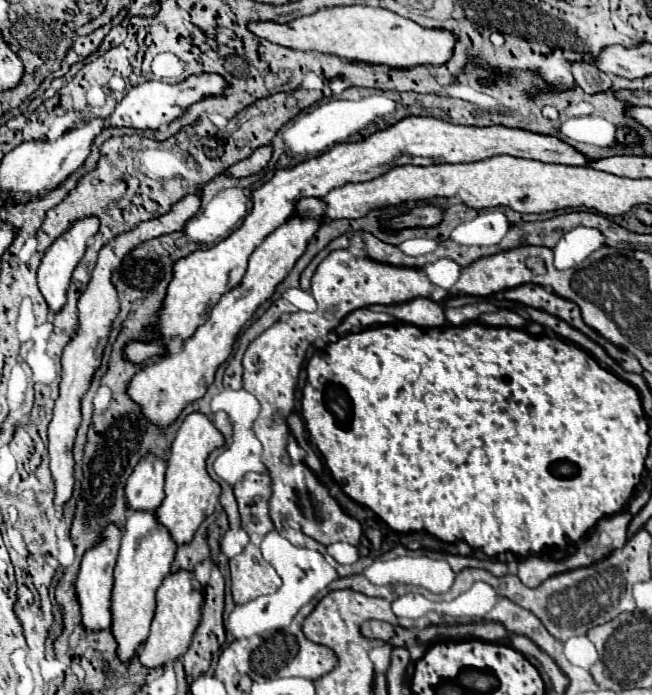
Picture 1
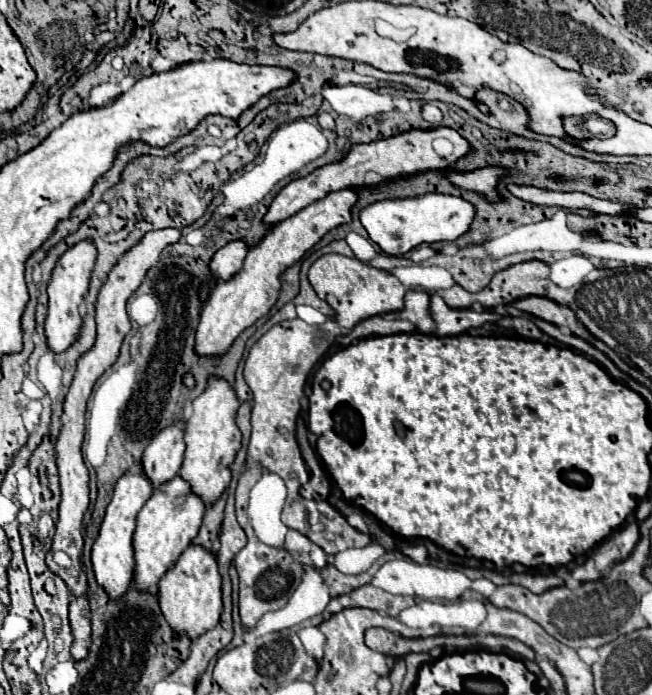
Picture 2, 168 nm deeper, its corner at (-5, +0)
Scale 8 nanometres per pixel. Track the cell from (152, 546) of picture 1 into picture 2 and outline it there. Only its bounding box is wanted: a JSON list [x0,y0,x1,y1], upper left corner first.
[135,476,205,592]

